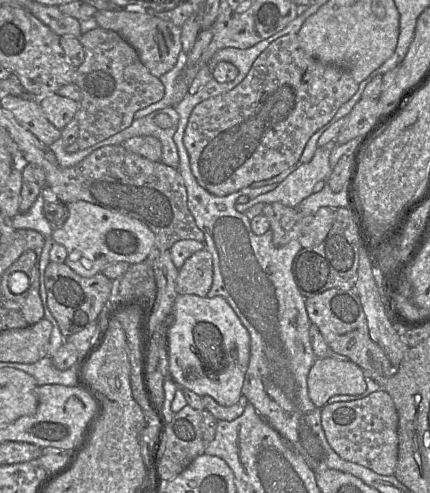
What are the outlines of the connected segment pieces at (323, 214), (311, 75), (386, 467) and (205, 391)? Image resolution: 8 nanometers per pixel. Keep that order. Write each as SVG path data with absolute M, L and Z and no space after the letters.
M274 202L266 204L261 214L269 220L272 243L275 247L280 248L292 240L297 240L303 248L315 246L326 238L335 219L335 212L336 209L331 207L321 207L311 215L303 215L296 207L288 207Z
M288 34L276 39L260 53L246 77L236 87L224 94L206 99L193 108L183 136L183 143L189 155L190 169L193 176L206 191L215 196L223 197L249 187L253 182L267 180L279 175L299 162L310 137L335 116L338 109L357 92L358 87L359 83L355 82L348 71L322 64L306 54L299 45L297 34Z
M385 390L354 401L327 404L321 409L321 421L328 443L342 459L383 476L394 475L398 461L398 413Z
M178 295L167 327L168 376L178 387L199 396L210 396L222 406L234 405L242 395L242 386L250 360L250 336L239 317L221 296Z

